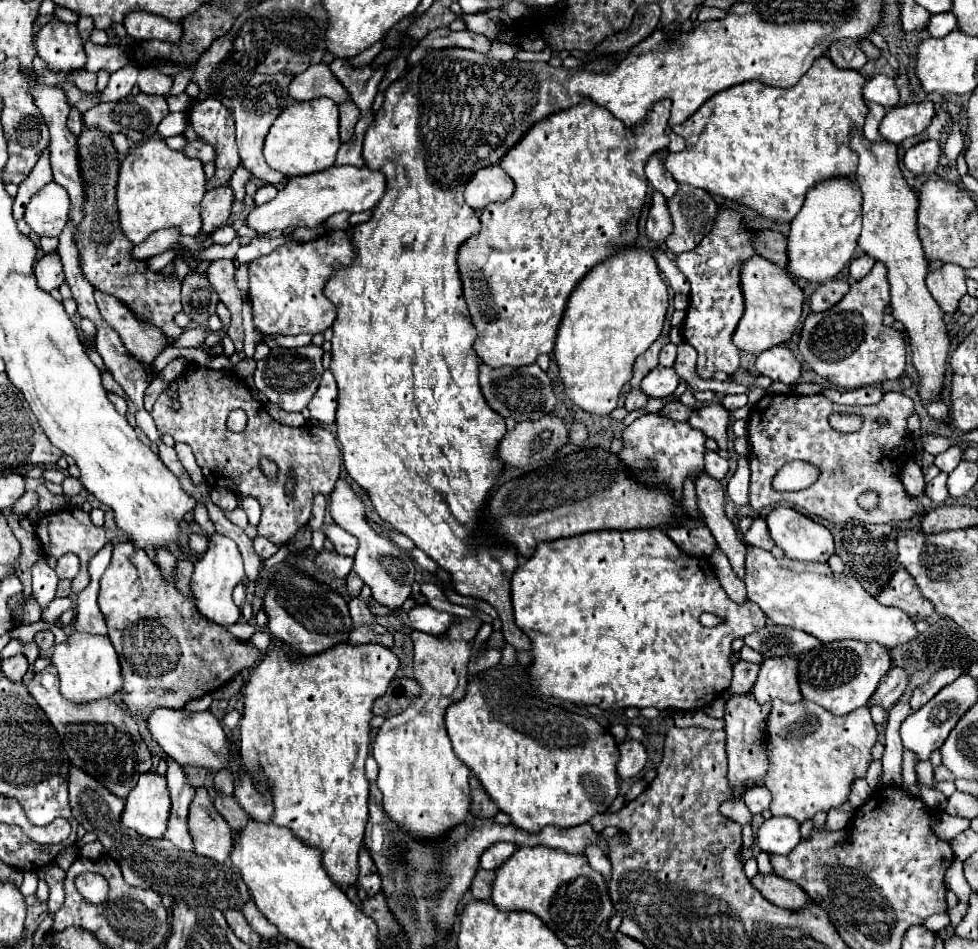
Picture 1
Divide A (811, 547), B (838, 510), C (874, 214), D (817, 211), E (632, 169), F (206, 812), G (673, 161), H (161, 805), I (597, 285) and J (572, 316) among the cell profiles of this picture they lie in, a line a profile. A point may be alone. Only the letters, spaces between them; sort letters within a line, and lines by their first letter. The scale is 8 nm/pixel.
A
B
C
D
E
F
G
H
I J

